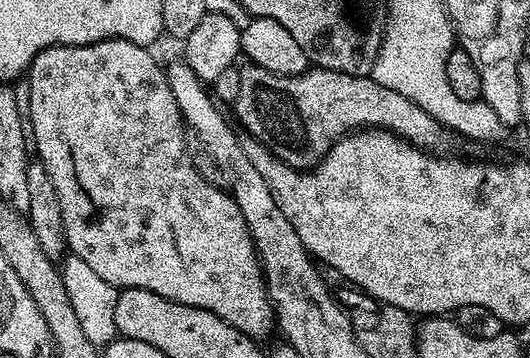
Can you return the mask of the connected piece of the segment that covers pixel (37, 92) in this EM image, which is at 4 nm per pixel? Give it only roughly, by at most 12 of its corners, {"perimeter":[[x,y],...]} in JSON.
{"perimeter":[[51,46],[26,122],[67,249],[247,338],[276,311],[153,51]]}

